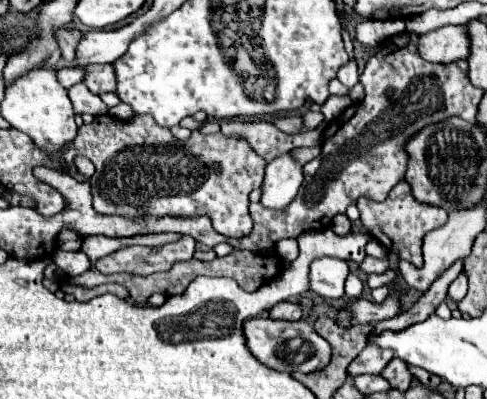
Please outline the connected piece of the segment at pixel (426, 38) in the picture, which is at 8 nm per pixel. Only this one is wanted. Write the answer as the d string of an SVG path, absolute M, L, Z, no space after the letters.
M442 26L420 36L420 56L428 62L454 62L468 56L466 26Z

